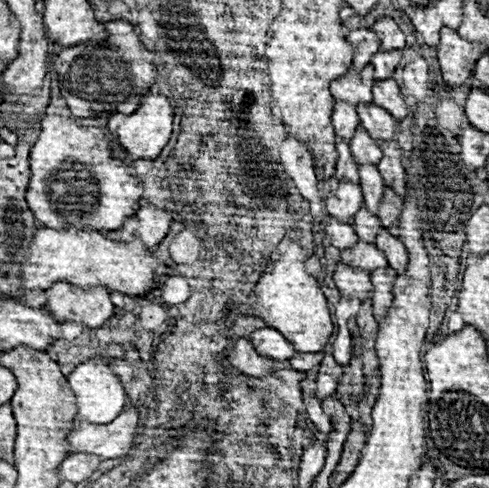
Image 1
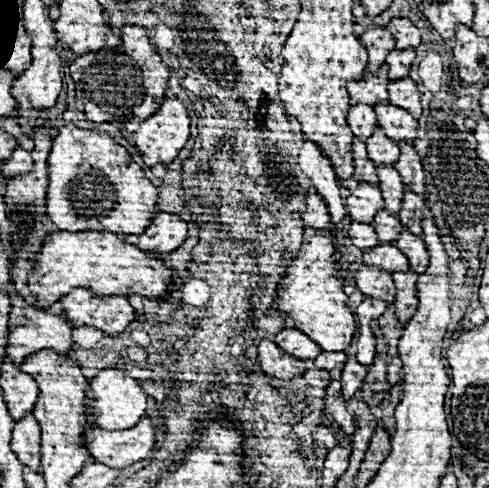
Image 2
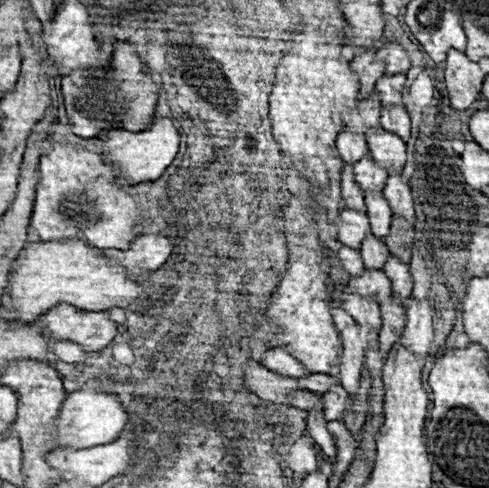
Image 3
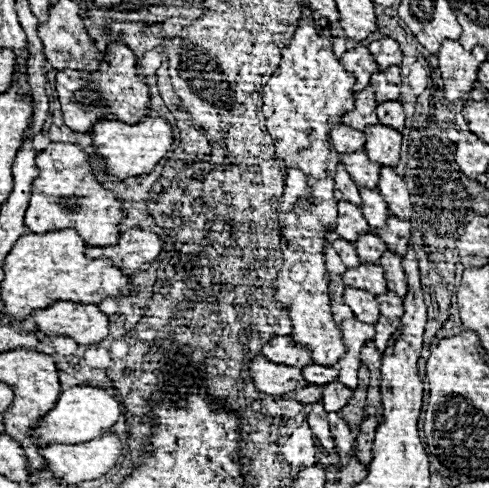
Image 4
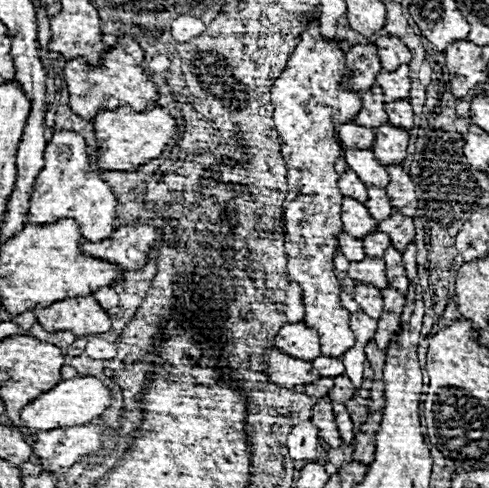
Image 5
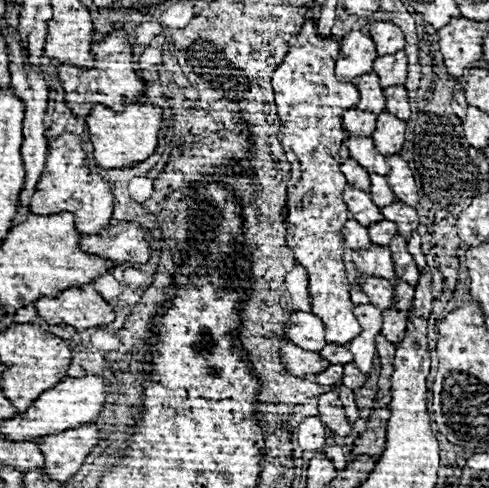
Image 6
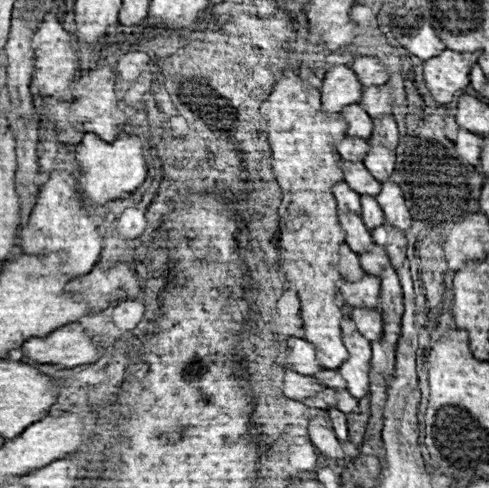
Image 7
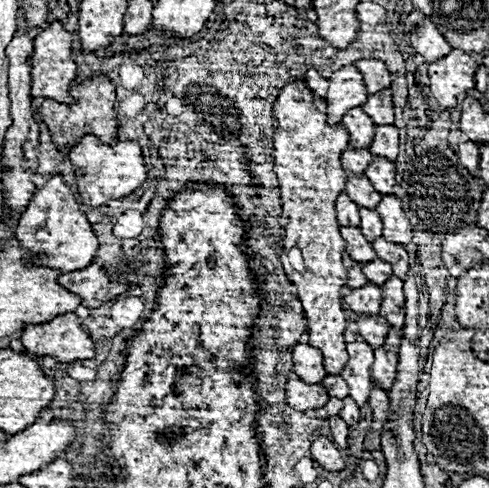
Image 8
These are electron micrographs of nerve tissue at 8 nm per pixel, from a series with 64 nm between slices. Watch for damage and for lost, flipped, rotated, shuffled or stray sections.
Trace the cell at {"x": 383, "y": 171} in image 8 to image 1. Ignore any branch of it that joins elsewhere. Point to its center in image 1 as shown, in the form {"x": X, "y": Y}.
{"x": 376, "y": 121}

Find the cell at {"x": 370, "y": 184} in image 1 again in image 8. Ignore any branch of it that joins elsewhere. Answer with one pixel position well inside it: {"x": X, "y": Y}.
{"x": 371, "y": 225}

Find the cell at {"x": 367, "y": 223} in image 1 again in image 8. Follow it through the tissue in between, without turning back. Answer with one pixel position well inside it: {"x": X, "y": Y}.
{"x": 378, "y": 271}

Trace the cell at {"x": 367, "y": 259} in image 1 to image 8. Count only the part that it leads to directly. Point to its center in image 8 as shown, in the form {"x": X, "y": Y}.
{"x": 367, "y": 301}

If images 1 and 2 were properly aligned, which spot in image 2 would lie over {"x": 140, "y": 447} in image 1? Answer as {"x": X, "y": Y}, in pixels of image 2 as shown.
{"x": 165, "y": 450}

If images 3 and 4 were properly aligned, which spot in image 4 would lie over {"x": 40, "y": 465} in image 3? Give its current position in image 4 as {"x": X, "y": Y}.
{"x": 38, "y": 458}

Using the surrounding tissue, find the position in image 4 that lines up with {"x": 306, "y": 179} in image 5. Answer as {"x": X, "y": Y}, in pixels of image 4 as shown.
{"x": 302, "y": 185}

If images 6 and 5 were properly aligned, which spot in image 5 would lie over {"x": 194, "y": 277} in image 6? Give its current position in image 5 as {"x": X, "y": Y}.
{"x": 188, "y": 288}

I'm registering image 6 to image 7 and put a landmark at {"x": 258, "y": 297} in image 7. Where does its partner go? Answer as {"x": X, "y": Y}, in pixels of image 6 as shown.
{"x": 267, "y": 271}

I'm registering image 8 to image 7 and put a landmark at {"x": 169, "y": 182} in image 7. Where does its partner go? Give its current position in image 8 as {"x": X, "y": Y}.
{"x": 170, "y": 183}

